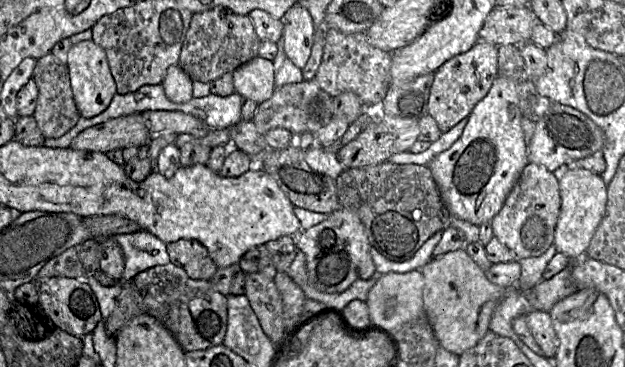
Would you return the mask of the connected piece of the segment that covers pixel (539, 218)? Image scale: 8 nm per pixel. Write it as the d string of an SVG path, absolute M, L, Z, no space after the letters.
M530 162L521 172L502 209L492 219L494 236L514 251L515 260L540 256L554 244L560 209L558 175Z

